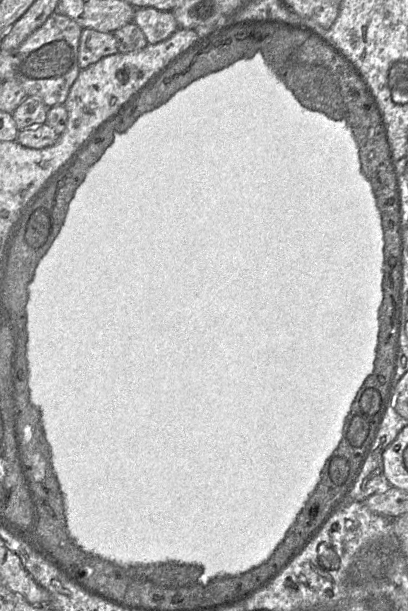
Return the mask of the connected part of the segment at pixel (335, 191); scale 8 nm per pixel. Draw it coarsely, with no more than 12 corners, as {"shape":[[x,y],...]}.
{"shape":[[261,53],[36,268],[67,529],[265,562],[373,370],[380,212]]}

